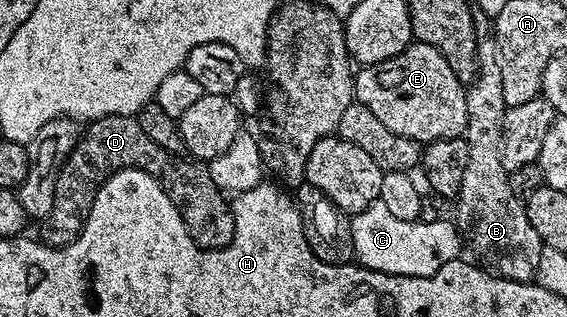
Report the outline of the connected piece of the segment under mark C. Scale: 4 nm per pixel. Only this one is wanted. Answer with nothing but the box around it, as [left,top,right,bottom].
[350,198,460,276]

